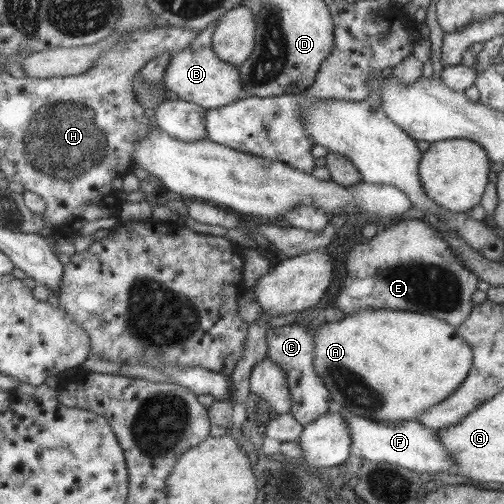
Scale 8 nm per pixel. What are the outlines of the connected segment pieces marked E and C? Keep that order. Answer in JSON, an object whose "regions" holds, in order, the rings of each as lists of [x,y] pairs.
{"regions":[[[[405,219],[395,224],[387,225],[376,232],[369,240],[360,239],[351,246],[345,254],[345,276],[341,280],[341,288],[333,300],[333,307],[344,314],[349,314],[362,308],[393,309],[398,311],[417,312],[444,320],[451,326],[458,327],[470,313],[471,294],[476,290],[478,278],[459,263],[447,243],[436,230],[427,228],[427,222],[418,219]]],[[[291,323],[285,326],[269,328],[265,333],[265,338],[266,356],[277,366],[280,366],[283,374],[285,372],[284,376],[291,399],[289,410],[291,416],[299,424],[304,425],[325,414],[330,398],[327,389],[323,386],[321,379],[315,374],[314,368],[311,366],[314,332],[308,327]]]]}

